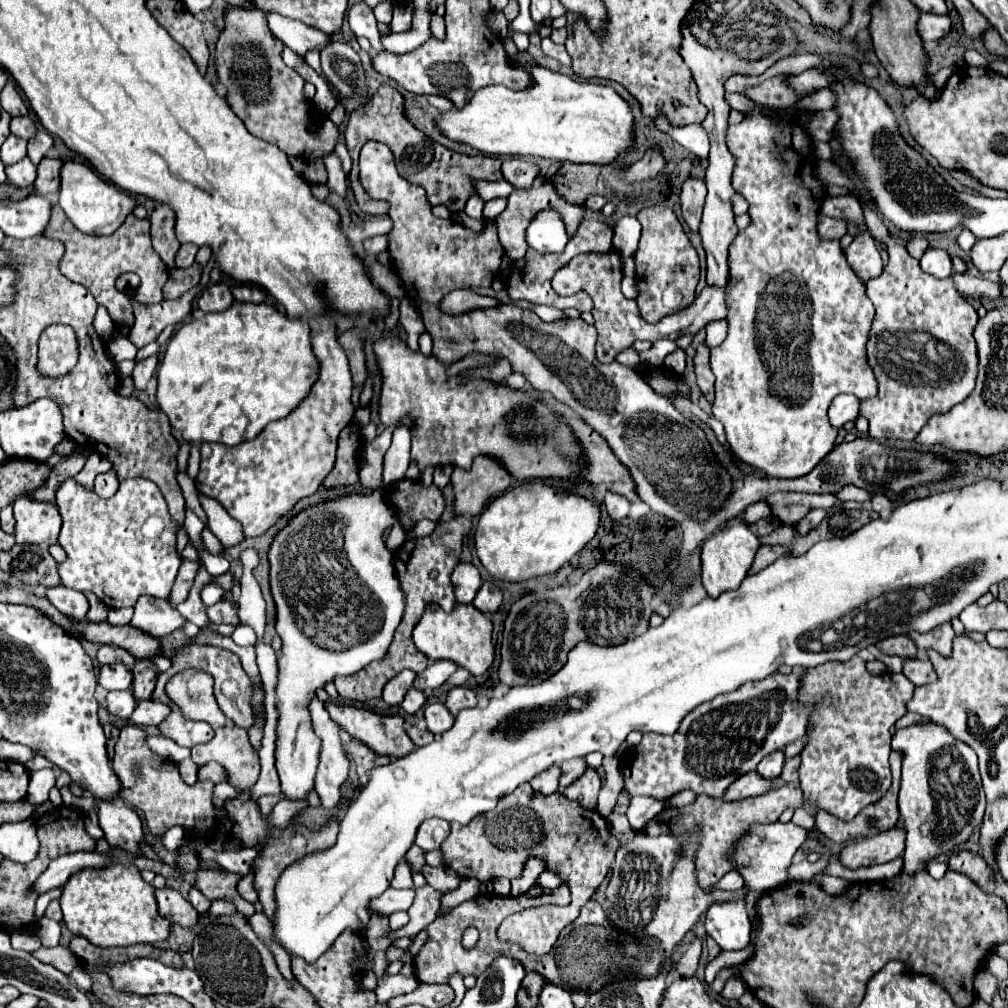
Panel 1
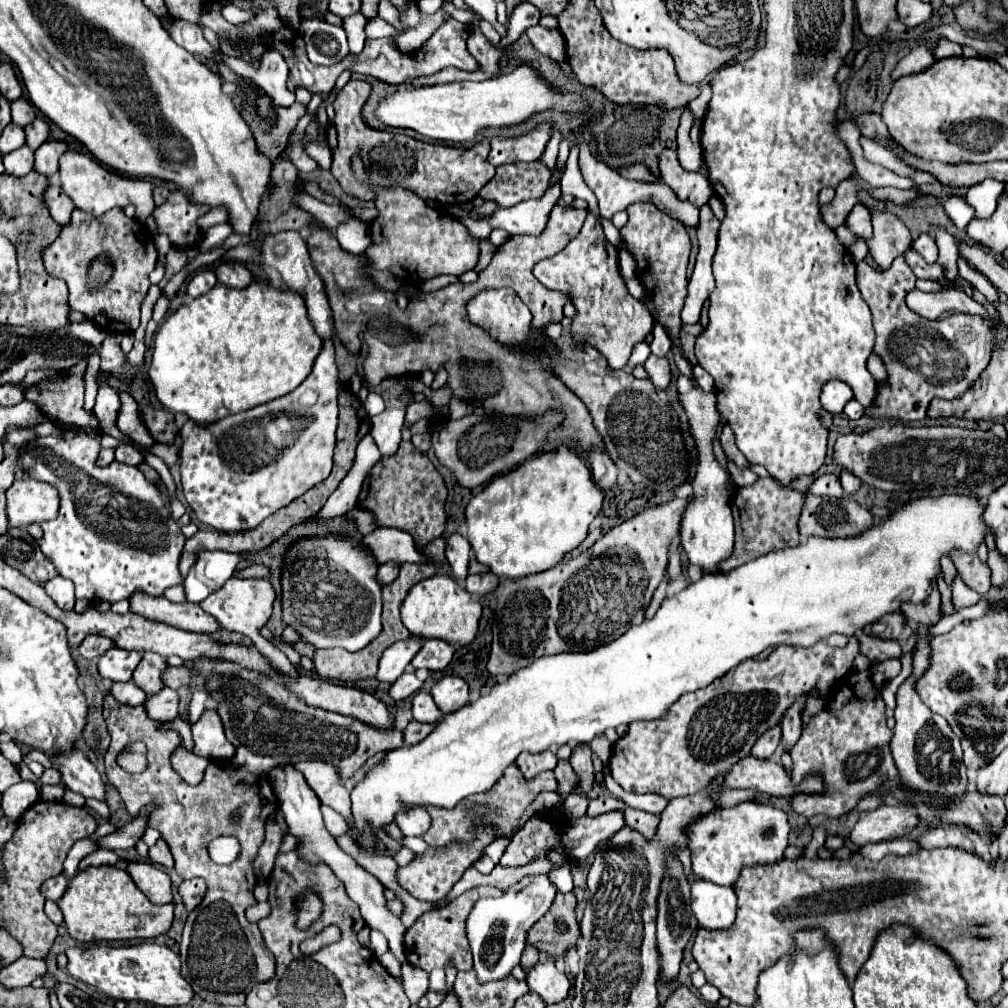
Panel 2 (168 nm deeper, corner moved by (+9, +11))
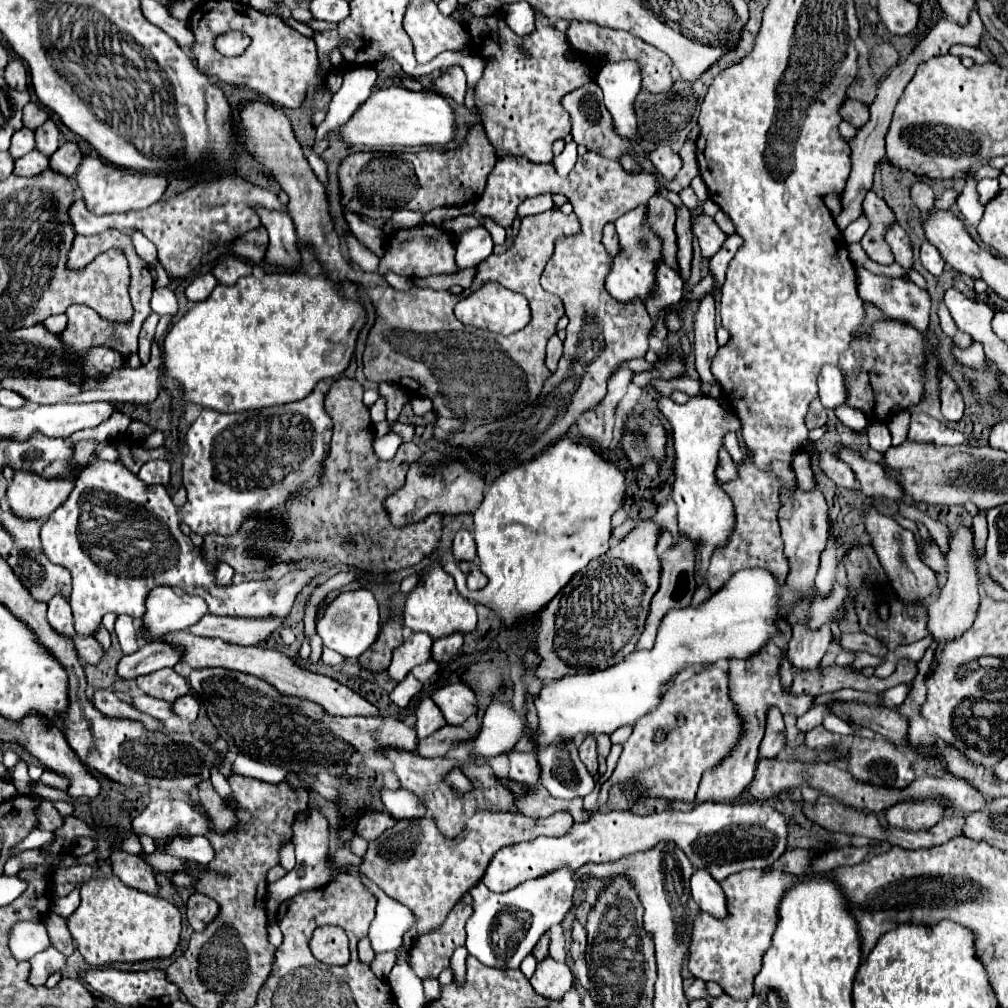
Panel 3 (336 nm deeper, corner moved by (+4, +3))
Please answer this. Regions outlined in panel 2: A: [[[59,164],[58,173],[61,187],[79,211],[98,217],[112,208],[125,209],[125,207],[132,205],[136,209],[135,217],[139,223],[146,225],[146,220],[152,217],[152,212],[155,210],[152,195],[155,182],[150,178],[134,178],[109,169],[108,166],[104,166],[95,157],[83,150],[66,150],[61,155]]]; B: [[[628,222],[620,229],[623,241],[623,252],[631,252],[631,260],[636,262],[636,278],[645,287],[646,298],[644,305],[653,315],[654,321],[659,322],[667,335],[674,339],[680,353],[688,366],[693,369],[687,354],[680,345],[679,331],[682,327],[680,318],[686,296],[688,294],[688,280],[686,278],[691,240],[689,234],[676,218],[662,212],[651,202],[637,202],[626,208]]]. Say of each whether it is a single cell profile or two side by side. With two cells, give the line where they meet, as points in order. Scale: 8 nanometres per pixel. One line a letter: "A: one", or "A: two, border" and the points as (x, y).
A: one
B: one

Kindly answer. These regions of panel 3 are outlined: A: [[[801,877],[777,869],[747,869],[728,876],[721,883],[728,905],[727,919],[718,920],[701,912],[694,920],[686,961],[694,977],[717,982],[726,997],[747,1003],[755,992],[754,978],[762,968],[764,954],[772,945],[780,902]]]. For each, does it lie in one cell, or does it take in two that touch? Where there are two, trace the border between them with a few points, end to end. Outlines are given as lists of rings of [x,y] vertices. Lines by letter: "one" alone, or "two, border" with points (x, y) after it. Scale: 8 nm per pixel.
A: one

